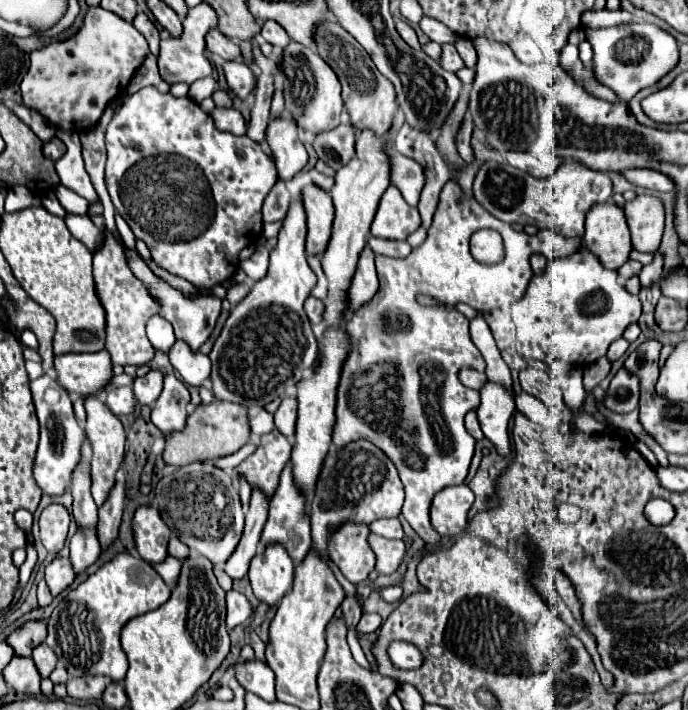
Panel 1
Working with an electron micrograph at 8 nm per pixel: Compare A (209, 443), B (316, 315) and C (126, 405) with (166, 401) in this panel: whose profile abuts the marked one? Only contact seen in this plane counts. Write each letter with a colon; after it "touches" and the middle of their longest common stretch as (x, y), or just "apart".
A: touches (184, 425)
B: apart
C: apart

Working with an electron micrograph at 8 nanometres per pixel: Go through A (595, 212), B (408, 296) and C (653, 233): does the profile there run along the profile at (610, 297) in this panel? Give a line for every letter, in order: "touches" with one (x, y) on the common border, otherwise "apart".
A: touches (599, 262)
B: touches (525, 290)
C: apart

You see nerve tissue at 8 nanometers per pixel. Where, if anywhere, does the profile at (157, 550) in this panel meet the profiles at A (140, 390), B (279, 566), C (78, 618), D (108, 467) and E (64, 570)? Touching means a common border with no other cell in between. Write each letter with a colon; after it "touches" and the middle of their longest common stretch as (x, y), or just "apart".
A: apart
B: apart
C: touches (143, 558)
D: apart
E: apart

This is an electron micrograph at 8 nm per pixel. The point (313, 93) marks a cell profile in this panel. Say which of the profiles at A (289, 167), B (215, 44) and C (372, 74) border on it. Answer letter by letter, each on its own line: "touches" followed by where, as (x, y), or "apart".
A: touches (295, 123)
B: apart
C: touches (336, 76)

